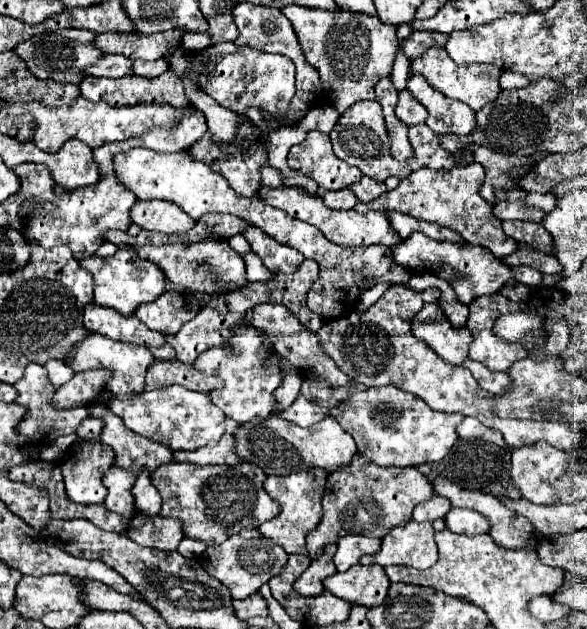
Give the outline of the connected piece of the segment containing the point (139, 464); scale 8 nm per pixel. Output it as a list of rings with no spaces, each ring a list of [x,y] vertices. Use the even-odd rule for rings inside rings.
[[[91,406],[89,414],[103,422],[101,440],[115,450],[117,460],[119,464],[123,464],[123,468],[135,468],[135,472],[139,474],[143,466],[155,470],[159,464],[171,462],[171,450],[167,446],[155,444],[153,440],[127,430],[123,420],[115,416],[107,406]]]

